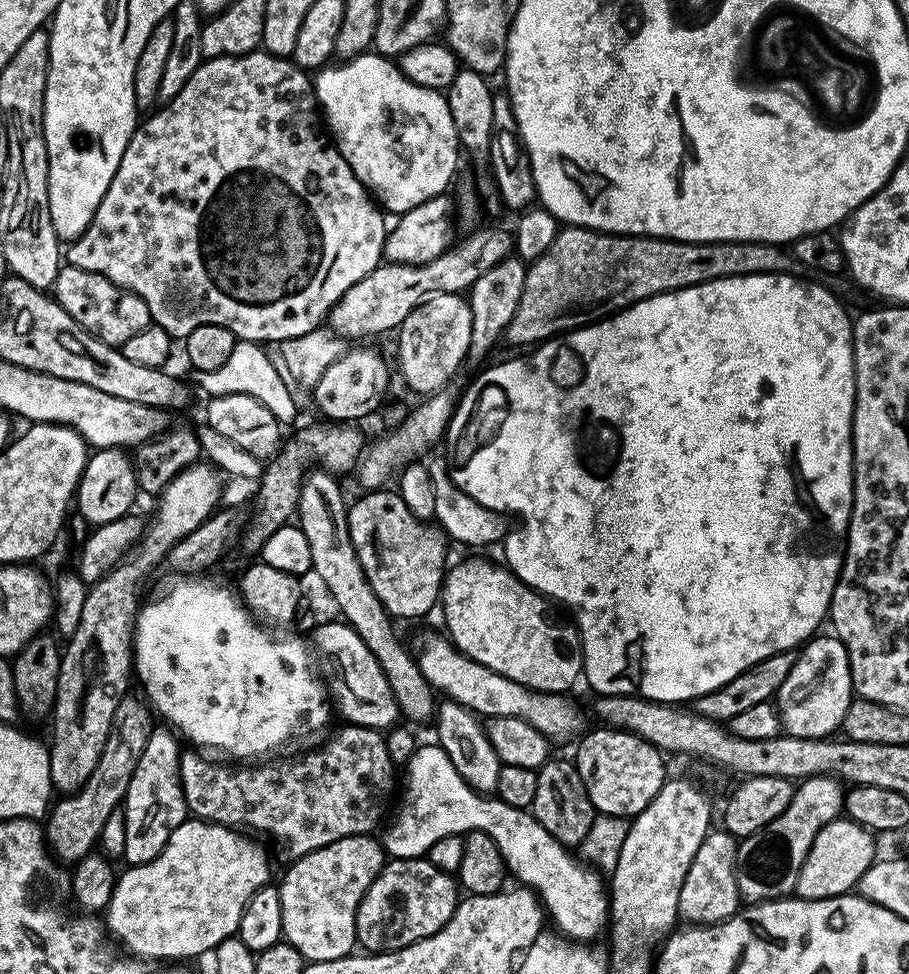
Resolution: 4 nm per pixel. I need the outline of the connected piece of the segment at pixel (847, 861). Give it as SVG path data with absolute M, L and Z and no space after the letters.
M837 818L822 826L822 830L818 830L818 838L814 838L814 846L810 846L810 854L806 854L806 862L802 862L802 870L798 870L795 895L802 900L825 900L849 895L862 874L866 874L866 870L878 858L875 839L877 840L877 837L869 829L847 818Z

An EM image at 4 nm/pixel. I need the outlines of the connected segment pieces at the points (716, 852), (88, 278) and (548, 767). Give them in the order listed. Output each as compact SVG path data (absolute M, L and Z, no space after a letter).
M723 830L709 831L708 837L698 846L686 882L682 882L682 894L678 894L679 919L692 926L720 924L740 911L742 901L736 881L737 837Z
M71 266L61 267L54 285L54 298L90 334L94 334L102 342L123 346L134 334L146 330L152 325L150 306L134 293L120 288L110 278L97 272L82 270Z
M549 758L538 769L536 777L538 778L538 787L530 809L532 817L542 826L546 826L546 830L550 830L550 834L558 843L565 846L580 845L586 838L586 834L590 834L590 826L594 826L598 813L596 807L590 802L590 794L586 794L586 786L578 774L575 763L571 759L556 760L556 758Z

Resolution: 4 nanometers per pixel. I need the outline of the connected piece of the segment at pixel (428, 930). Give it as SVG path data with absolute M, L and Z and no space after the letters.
M417 858L415 860L389 859L384 869L374 878L370 890L362 898L362 902L356 911L356 942L365 953L393 952L399 948L410 946L422 938L432 936L450 918L456 915L458 903L458 884L448 872L443 872L436 864L431 864L428 858Z

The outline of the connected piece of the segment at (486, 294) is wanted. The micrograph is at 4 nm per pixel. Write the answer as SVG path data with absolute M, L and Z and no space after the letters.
M509 254L504 260L498 262L497 265L490 266L490 270L486 270L479 277L470 289L472 297L468 300L467 318L470 322L470 342L468 343L467 359L484 360L488 356L488 351L495 346L496 343L501 343L506 326L510 326L510 322L514 318L514 310L518 310L518 298L522 298L522 290L526 282L526 274L528 273L525 261L521 260L515 254Z

